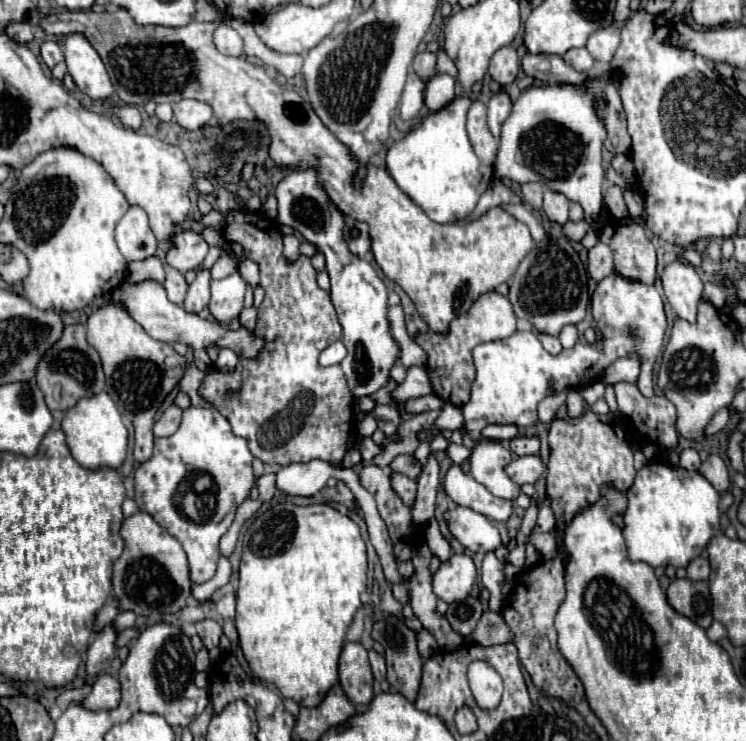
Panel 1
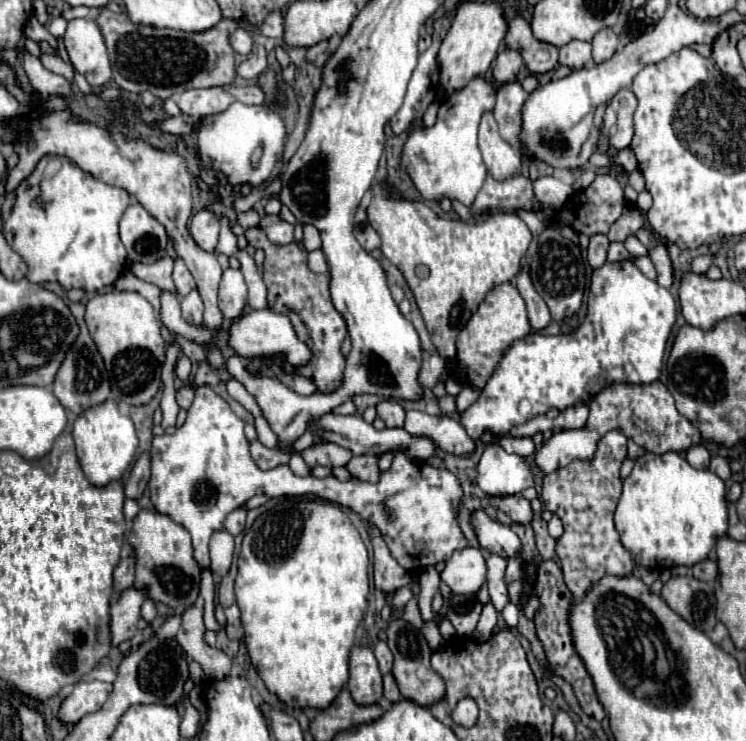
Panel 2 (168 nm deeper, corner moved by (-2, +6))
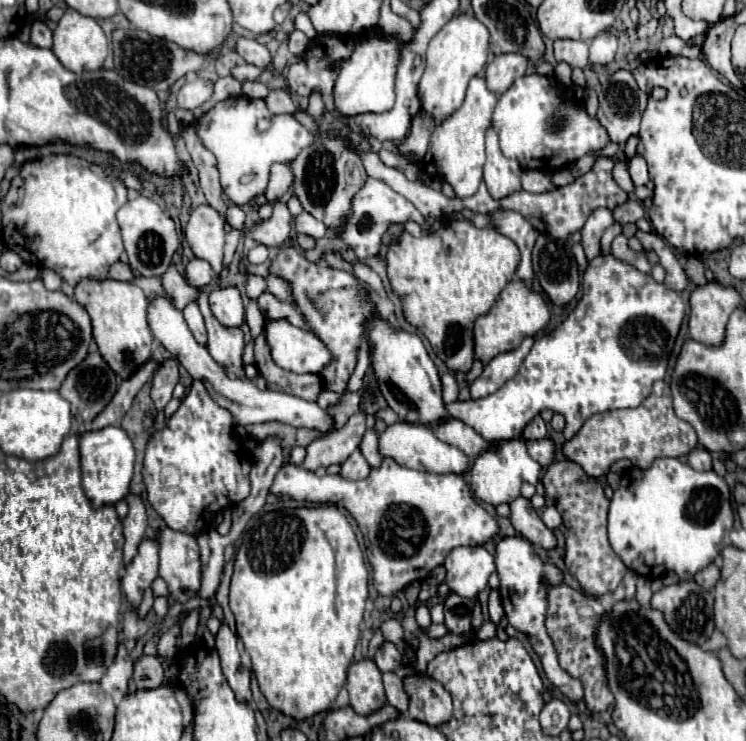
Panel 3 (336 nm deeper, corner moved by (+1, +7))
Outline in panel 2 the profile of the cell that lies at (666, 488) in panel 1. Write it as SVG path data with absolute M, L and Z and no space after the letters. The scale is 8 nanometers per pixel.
M645 453L635 461L631 475L623 481L623 493L615 511L615 527L619 529L623 545L631 553L633 561L651 569L665 567L693 567L695 563L707 559L715 541L727 533L727 501L725 483L709 469L697 471L679 453Z

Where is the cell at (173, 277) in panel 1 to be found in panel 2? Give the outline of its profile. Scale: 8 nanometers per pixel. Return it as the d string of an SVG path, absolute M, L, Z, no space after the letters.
M175 259L173 281L175 281L175 287L177 287L177 295L179 295L179 297L185 297L191 289L195 289L195 279L191 277L189 269L183 265L181 259Z

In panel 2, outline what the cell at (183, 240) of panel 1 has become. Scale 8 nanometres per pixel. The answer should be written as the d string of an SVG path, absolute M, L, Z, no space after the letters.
M203 209L197 215L193 215L191 225L189 225L189 233L195 239L195 243L203 249L203 251L213 251L217 245L217 237L219 237L219 219L217 215L213 215L211 211Z

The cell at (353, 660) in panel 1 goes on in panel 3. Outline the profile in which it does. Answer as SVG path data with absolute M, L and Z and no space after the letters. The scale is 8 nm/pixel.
M360 660L348 670L350 706L360 716L374 714L386 704L382 674L372 660Z

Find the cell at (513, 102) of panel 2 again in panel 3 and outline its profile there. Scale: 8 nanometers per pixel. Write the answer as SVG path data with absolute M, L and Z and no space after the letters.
M526 74L498 96L492 128L500 138L504 156L518 160L522 168L552 174L590 152L600 152L610 142L600 120L592 118L586 106L580 100L568 98L566 92L568 88L556 82L554 76Z

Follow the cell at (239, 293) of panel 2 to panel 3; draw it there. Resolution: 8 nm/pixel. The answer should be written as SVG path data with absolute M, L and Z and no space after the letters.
M218 288L208 296L214 318L226 328L238 328L244 322L244 306L238 288Z

